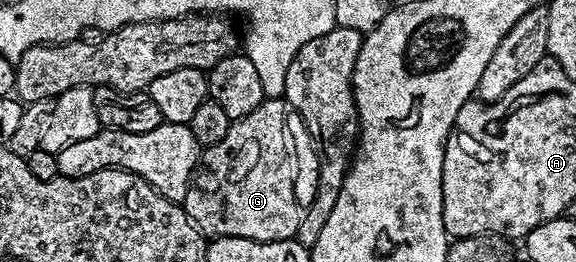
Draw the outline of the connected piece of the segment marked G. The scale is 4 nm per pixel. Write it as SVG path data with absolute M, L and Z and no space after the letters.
M282 98L264 99L263 104L257 106L257 110L253 110L253 114L245 114L245 118L234 121L229 134L225 134L225 138L221 138L221 142L217 142L202 153L201 163L191 178L191 188L181 203L184 210L187 211L189 219L199 227L204 236L208 238L232 236L233 238L249 238L250 240L290 240L298 237L304 214L301 204L299 208L299 192L295 189L299 184L299 148L295 145L295 136L291 133L290 126L287 125L287 116L289 117L289 105L286 100Z

